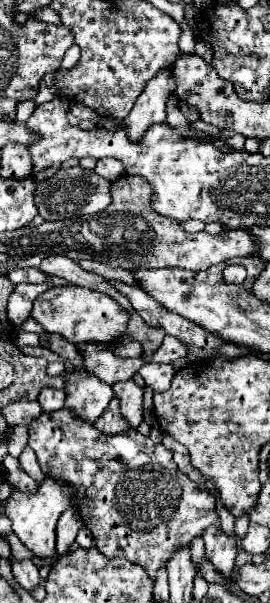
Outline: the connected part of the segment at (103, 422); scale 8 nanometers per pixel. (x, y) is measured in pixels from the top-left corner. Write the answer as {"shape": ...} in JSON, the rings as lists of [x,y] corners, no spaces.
{"shape":[[[112,398],[112,402],[110,402],[108,408],[106,408],[106,412],[94,422],[94,426],[96,426],[100,432],[108,434],[108,436],[120,434],[120,432],[128,430],[128,424],[124,424],[124,420],[120,418],[118,404],[120,404],[120,400],[118,400],[118,398]]]}

